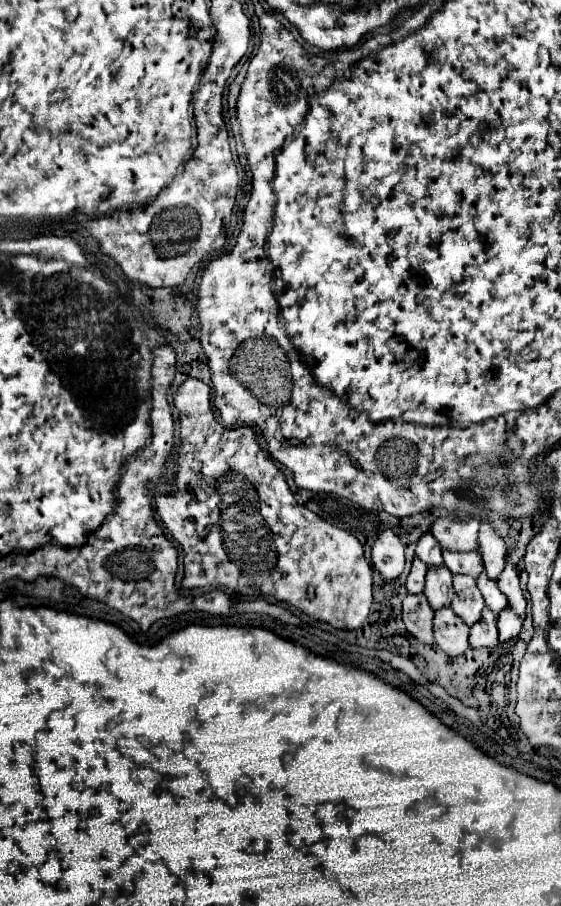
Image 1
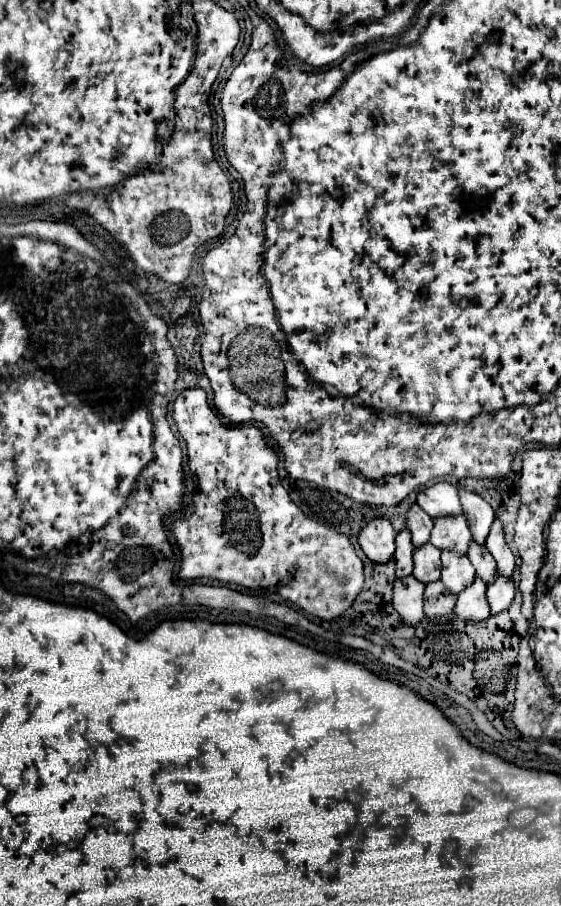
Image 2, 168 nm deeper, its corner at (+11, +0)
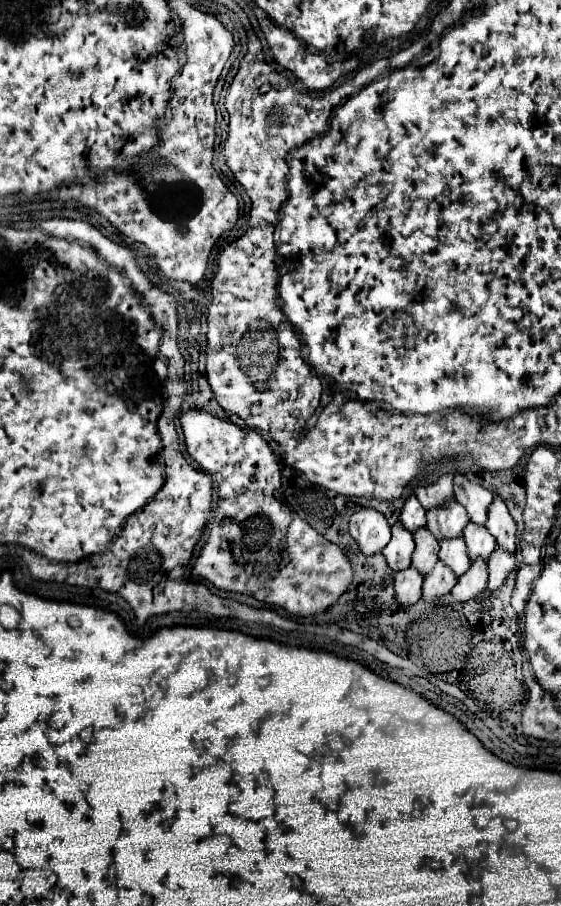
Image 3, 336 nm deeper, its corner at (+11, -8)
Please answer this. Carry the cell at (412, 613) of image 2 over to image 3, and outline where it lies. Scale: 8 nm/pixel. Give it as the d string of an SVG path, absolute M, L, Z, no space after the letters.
M415 569L399 571L395 575L395 599L399 605L409 607L421 601L421 585L423 585L423 575Z

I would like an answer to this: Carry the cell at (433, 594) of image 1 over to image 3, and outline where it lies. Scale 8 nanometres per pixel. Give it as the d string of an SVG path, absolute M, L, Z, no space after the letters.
M427 529L415 531L413 539L415 539L415 551L413 551L413 563L411 563L411 567L417 569L419 573L427 575L427 573L431 573L433 565L439 561L437 559L439 541Z

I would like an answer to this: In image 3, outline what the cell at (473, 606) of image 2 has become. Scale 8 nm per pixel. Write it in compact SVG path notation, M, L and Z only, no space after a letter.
M477 559L471 563L469 571L457 579L457 585L453 587L451 595L459 601L465 603L471 598L478 597L487 587L488 567L485 561Z

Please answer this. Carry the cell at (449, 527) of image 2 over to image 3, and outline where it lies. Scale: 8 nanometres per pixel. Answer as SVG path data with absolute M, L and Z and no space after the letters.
M449 501L449 505L427 513L427 529L439 541L461 537L467 523L469 523L469 517L467 517L463 505L459 505L457 501Z

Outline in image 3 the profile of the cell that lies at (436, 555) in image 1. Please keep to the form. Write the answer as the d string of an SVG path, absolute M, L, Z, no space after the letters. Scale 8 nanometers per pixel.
M415 495L407 497L399 521L401 521L403 527L405 527L407 531L411 531L411 533L415 533L417 529L425 527L425 523L427 523L427 519L425 519L425 509L421 507L421 503L417 501Z

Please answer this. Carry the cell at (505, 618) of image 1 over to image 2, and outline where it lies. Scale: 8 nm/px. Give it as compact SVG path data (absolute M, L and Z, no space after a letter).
M495 573L493 581L487 585L487 601L491 605L491 615L497 615L505 611L515 595L515 585L511 577L505 577L501 573Z

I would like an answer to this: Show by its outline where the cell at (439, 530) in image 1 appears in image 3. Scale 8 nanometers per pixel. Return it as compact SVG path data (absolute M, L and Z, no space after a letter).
M451 473L441 475L441 477L437 479L437 483L433 483L433 485L419 485L419 487L415 489L415 495L417 495L419 503L421 503L427 511L445 505L447 501L453 499L453 475L451 475Z

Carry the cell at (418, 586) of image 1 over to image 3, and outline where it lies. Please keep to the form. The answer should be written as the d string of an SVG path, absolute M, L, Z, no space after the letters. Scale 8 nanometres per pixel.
M395 523L391 527L391 531L393 531L393 537L391 537L387 549L383 551L383 555L385 555L391 571L397 573L401 569L409 569L411 567L413 537L411 537L411 533L401 523Z

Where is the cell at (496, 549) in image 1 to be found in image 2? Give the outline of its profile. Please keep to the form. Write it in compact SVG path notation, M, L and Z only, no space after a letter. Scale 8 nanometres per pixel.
M459 487L459 499L461 499L461 507L463 507L463 515L469 521L469 529L473 533L473 539L477 543L485 543L485 537L489 533L491 523L495 521L495 511L491 509L491 505L475 491L463 489Z

